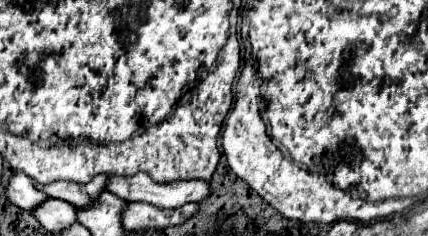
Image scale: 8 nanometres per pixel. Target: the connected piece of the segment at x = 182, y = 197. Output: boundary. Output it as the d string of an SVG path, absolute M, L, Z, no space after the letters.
M145 174L131 178L109 176L109 192L127 202L147 202L159 208L181 208L187 202L201 202L211 196L207 180L189 180L173 184L157 184Z

